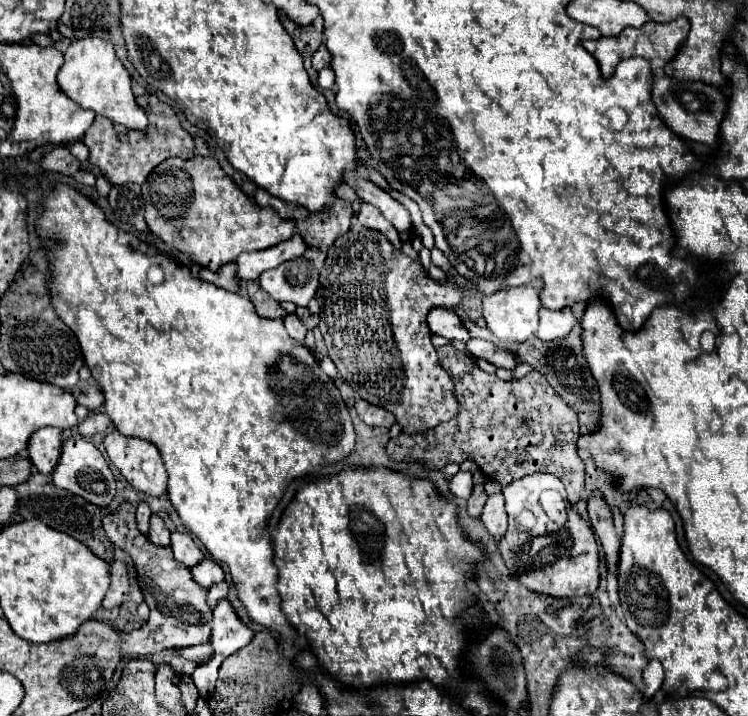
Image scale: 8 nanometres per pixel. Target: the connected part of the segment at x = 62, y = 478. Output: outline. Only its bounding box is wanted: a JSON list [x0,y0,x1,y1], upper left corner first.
[53,437,115,509]

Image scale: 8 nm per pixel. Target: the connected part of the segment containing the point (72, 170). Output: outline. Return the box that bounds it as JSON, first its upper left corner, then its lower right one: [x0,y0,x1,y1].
[41,147,79,175]

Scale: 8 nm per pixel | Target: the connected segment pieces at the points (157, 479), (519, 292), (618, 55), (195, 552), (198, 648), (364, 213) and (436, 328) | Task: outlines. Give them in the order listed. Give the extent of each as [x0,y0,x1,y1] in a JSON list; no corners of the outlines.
[[103,429,167,495],[483,279,543,343],[583,17,689,77],[171,531,203,567],[181,643,211,665],[357,205,401,249],[427,307,469,343]]

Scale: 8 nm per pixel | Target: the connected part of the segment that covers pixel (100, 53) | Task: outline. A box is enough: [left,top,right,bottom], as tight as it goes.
[57,37,147,129]

